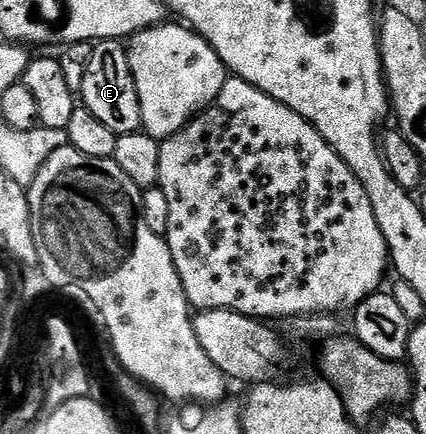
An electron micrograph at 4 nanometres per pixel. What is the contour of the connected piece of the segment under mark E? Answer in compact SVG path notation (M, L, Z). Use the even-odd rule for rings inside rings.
M102 39L95 44L92 56L84 67L84 76L78 83L78 95L82 105L106 125L117 137L141 130L142 105L138 101L138 89L130 69L125 44L118 39Z

